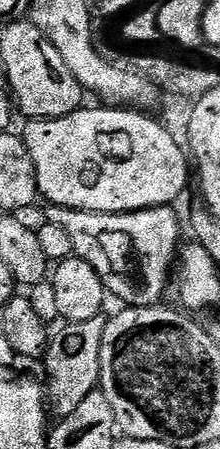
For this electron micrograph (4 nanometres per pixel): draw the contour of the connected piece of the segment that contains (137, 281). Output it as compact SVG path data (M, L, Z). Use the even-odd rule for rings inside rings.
M54 205L46 208L46 222L58 225L65 229L69 241L73 241L73 249L78 258L85 260L101 277L104 288L111 291L120 299L120 304L132 307L153 307L160 302L163 290L167 287L167 278L172 278L173 264L180 250L179 243L179 215L174 206L150 207L144 211L125 211L112 213L109 211L78 211L72 207L56 207Z

